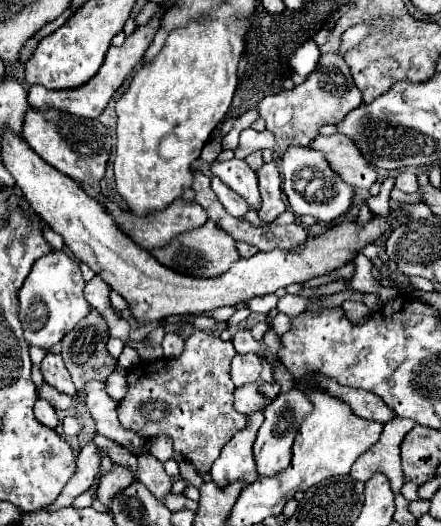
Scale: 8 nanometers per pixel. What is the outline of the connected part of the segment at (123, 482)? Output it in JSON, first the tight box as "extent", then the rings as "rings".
{"extent":[96,465,134,509],"rings":[[[114,465],[112,471],[108,471],[108,473],[102,477],[96,495],[98,495],[98,499],[110,509],[112,499],[114,499],[122,489],[126,489],[130,483],[134,483],[132,473],[130,473],[128,469],[124,469],[124,467],[120,467],[120,465]]]}

